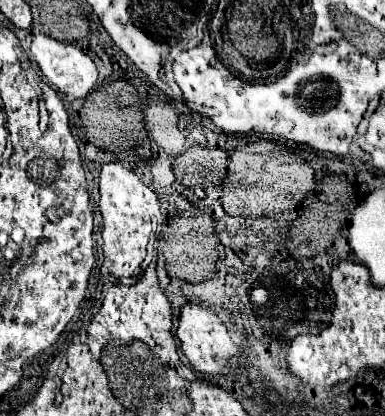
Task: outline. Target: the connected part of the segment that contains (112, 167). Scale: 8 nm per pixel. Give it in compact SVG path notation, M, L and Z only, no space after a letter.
M121 162L103 164L99 170L99 210L103 216L103 266L101 278L107 282L119 282L127 276L137 276L141 272L141 262L145 258L145 246L151 234L151 222L159 222L161 210L159 200L151 188L147 188L139 176L125 168Z

